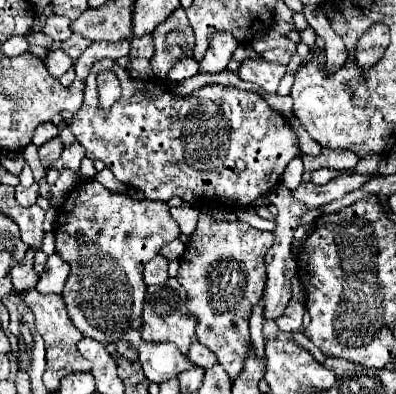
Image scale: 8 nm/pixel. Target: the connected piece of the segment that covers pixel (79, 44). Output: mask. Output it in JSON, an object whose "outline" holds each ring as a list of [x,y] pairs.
{"outline":[[[71,35],[67,41],[61,41],[61,47],[59,49],[63,49],[73,61],[77,61],[79,57],[81,57],[81,53],[89,47],[91,43],[85,39],[85,37],[81,37],[81,35]]]}

